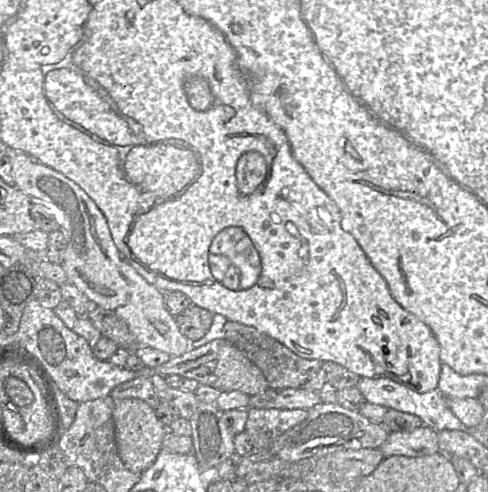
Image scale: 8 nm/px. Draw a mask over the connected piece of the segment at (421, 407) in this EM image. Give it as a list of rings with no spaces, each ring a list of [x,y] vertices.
[[[362,377],[360,378],[360,381],[356,387],[363,394],[367,402],[382,405],[388,409],[395,409],[417,415],[422,419],[424,425],[437,432],[442,430],[469,430],[464,428],[462,422],[451,411],[448,406],[446,396],[442,394],[438,388],[432,391],[419,393],[401,383],[388,378]]]

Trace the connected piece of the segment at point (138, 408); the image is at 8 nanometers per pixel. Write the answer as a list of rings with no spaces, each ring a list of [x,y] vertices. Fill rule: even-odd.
[[[136,398],[114,400],[113,418],[117,449],[122,462],[127,469],[143,473],[155,462],[163,448],[162,441],[167,427],[159,421],[155,410],[148,403]]]

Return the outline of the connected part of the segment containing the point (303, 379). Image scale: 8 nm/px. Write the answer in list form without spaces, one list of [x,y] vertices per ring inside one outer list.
[[[228,320],[225,324],[225,338],[236,346],[264,374],[269,388],[272,389],[306,389],[320,391],[327,388],[327,376],[324,362],[302,358],[278,340],[260,332],[254,326]]]

